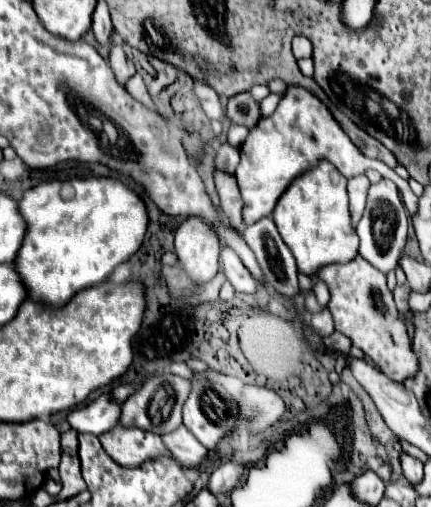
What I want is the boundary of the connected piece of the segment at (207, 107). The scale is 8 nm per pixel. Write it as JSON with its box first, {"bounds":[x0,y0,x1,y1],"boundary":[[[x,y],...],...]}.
{"bounds":[195,83,223,119],"boundary":[[[195,83],[195,93],[203,105],[203,111],[209,119],[223,119],[223,109],[219,103],[219,95],[205,83]]]}

